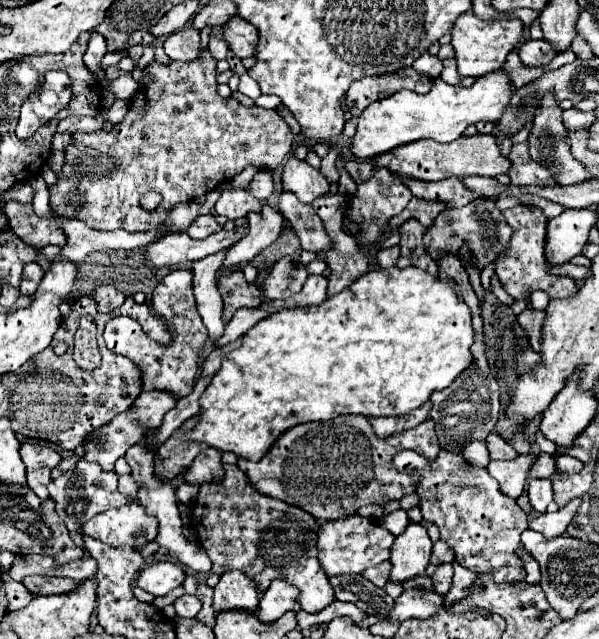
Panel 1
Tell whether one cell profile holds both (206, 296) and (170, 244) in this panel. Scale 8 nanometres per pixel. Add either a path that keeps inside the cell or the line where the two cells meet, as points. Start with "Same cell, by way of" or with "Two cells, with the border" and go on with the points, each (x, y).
Two cells, with the border (190, 264), (192, 262), (204, 259), (209, 255), (214, 255), (215, 253), (218, 253), (219, 251), (228, 248)

